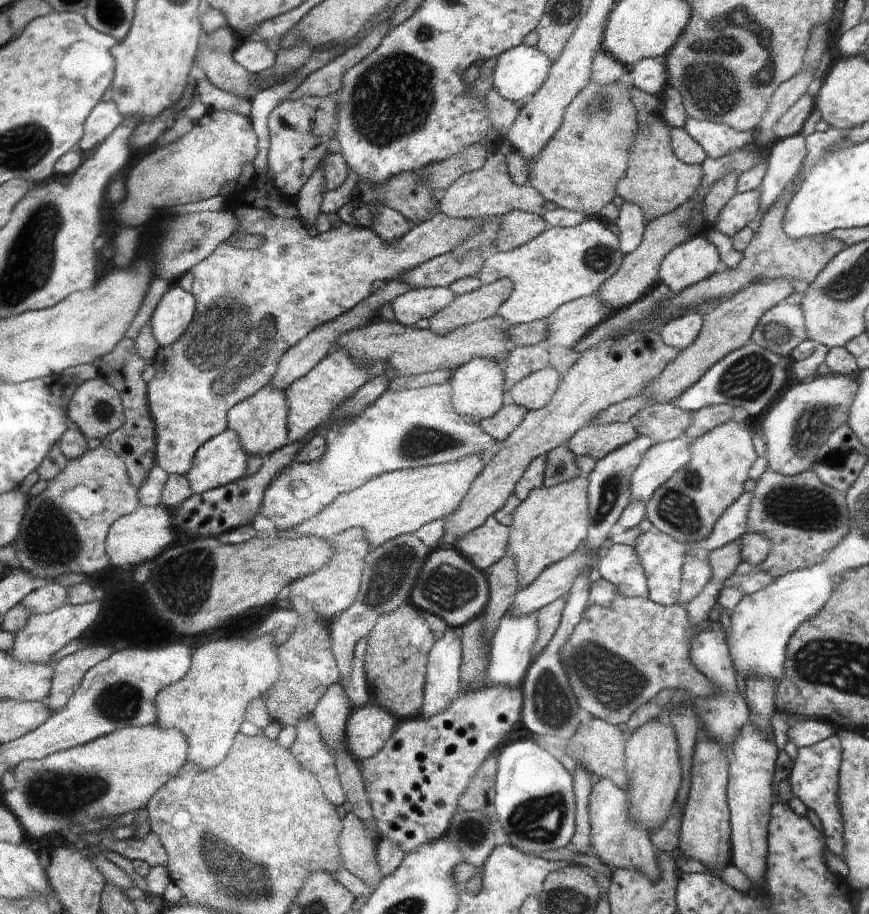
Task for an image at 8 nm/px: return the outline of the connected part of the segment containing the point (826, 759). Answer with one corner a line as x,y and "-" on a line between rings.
836,734
809,747
800,747
792,761
792,770
787,776
794,798
799,798
808,810
814,810
826,835
827,848
842,858
845,851
845,822
839,801
839,766
841,765
841,740

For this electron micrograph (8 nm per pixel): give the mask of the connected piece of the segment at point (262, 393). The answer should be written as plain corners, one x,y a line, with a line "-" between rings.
272,385
262,387
256,395
241,400
230,411
230,429
238,432
241,444
247,453
252,455
269,455
288,444
289,438
289,401
285,390
277,389

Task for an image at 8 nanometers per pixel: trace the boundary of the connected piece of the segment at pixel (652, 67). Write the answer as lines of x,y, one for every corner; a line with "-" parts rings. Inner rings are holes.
661,58
640,60
629,67
628,82
645,93
660,96
668,83
667,68

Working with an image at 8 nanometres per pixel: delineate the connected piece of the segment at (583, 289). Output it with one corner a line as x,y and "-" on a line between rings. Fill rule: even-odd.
600,218
584,219
573,227
552,227
540,233
536,238
511,251
494,250
486,255
478,278
484,285
489,285
501,278
509,278
513,282
513,292
497,312
506,326
521,325
532,321
546,319
564,303
580,297
587,297
600,291
601,284
616,274
626,254
618,250
618,235
614,234

